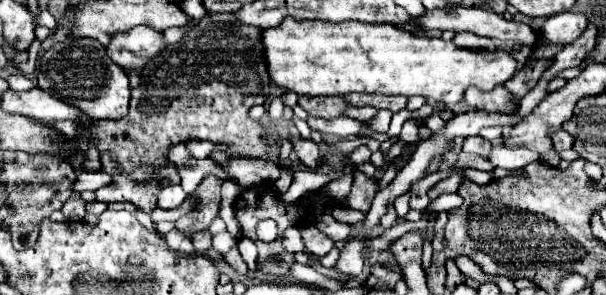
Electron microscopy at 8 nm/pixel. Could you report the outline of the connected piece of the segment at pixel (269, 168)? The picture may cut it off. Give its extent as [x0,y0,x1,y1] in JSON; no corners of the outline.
[211,151,283,185]

